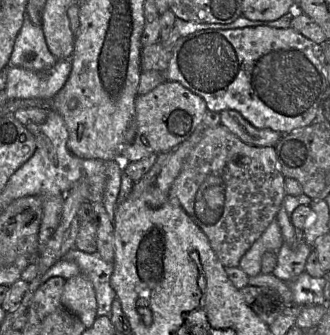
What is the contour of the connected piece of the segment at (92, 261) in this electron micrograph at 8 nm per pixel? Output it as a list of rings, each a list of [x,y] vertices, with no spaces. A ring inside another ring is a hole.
[[[76,247],[70,249],[63,259],[75,262],[80,273],[92,283],[97,301],[97,316],[111,316],[112,303],[116,293],[111,286],[111,276],[114,270],[113,263],[107,262],[95,253],[86,253]]]

